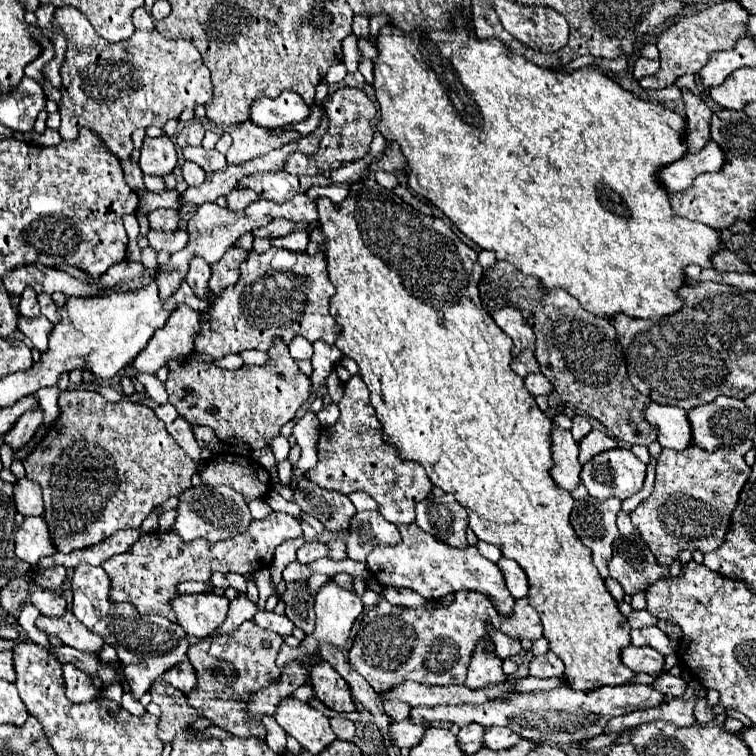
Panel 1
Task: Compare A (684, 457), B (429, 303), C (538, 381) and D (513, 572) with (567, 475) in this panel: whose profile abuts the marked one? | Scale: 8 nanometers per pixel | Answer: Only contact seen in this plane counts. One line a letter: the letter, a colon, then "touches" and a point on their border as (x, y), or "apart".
A: apart
B: touches (552, 465)
C: apart
D: apart

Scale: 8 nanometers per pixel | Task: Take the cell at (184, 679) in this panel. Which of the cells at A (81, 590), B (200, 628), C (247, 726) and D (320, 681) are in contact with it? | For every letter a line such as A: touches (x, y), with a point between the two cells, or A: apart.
A: touches (173, 666)
B: apart
C: touches (195, 673)
D: apart

